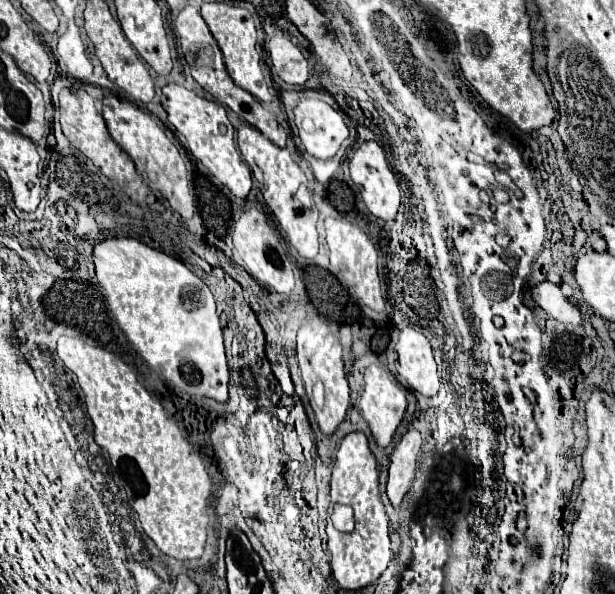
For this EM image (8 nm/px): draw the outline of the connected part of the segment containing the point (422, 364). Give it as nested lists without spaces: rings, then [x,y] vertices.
[[[403,328],[395,352],[399,356],[397,370],[405,386],[423,396],[435,396],[441,382],[437,376],[437,364],[433,360],[429,340],[413,328]]]

